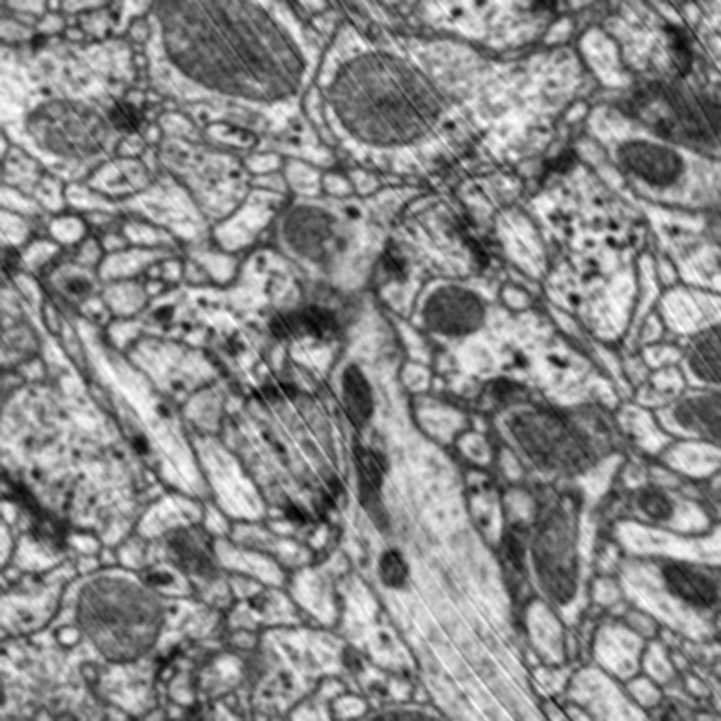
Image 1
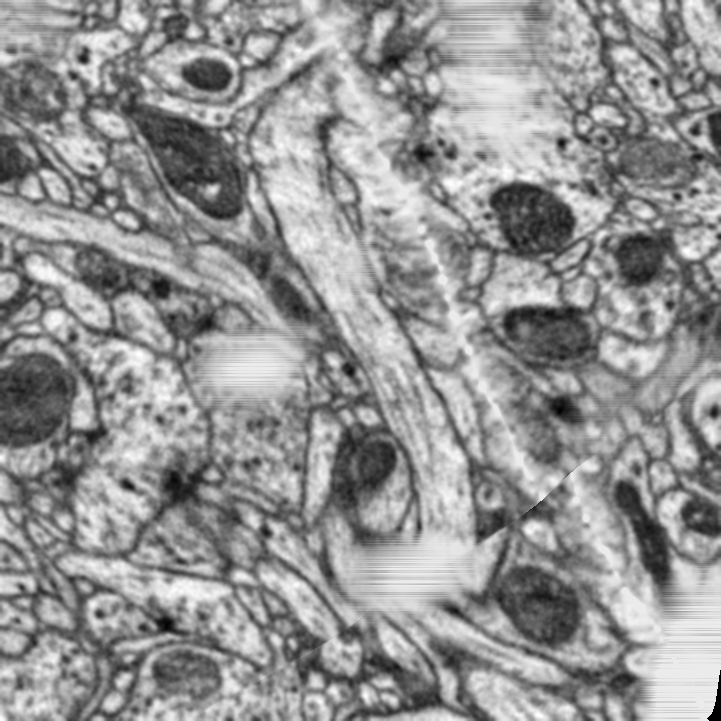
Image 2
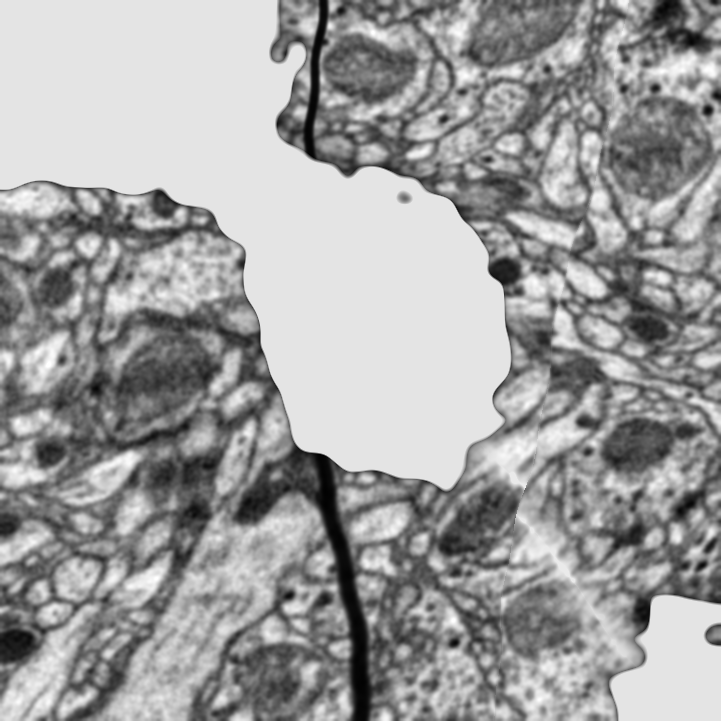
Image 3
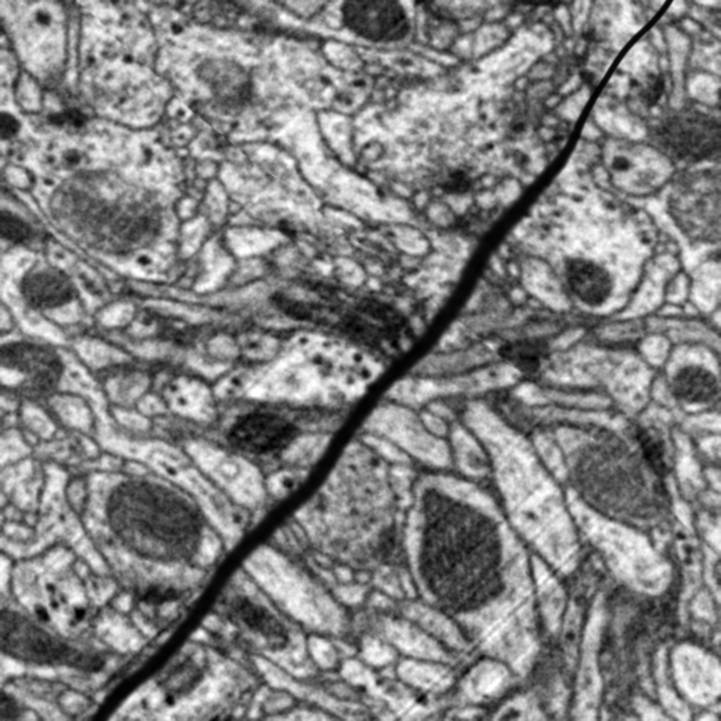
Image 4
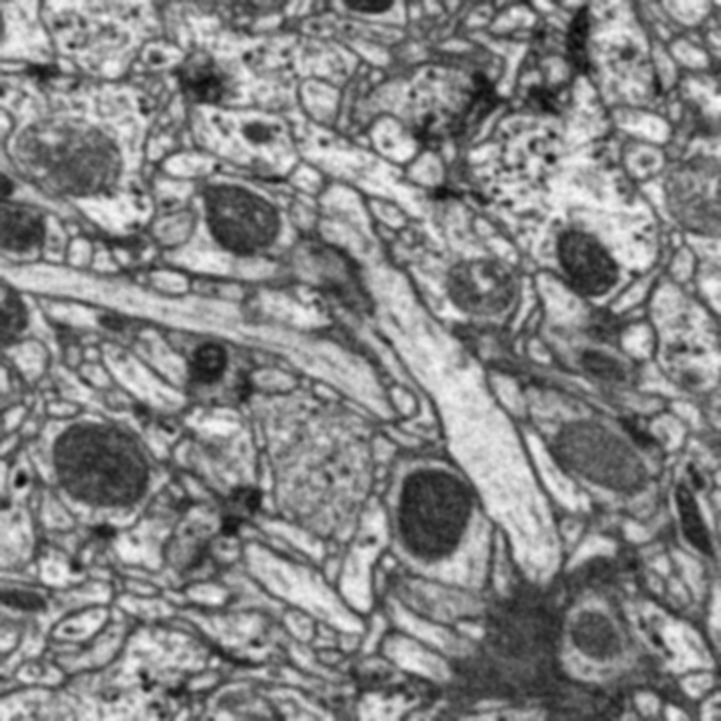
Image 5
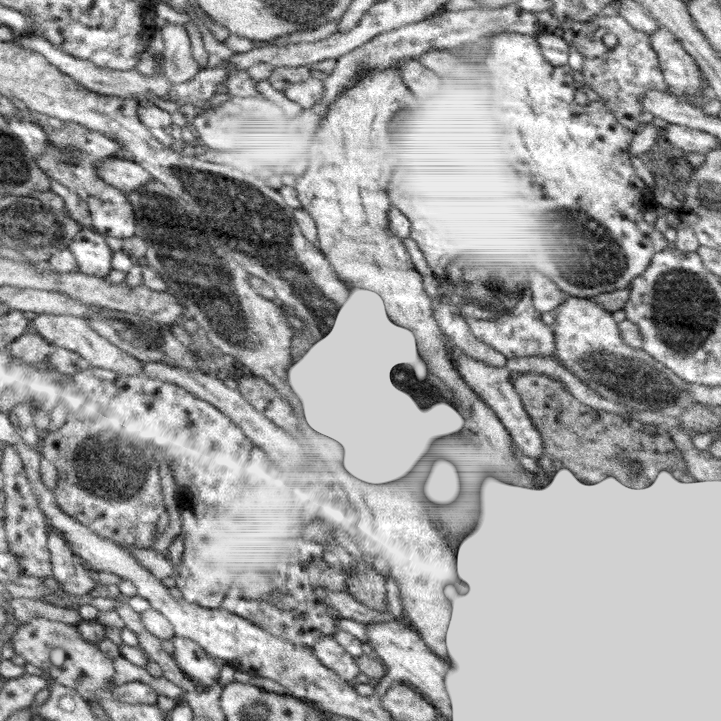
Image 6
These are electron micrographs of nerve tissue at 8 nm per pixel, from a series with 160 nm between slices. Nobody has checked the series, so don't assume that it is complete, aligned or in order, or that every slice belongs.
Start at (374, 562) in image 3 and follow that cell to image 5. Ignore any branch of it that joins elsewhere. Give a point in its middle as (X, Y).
(355, 584)

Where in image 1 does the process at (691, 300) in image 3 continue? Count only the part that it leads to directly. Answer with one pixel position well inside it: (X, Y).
(11, 230)

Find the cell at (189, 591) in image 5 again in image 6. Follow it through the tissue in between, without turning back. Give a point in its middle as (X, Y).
(284, 589)

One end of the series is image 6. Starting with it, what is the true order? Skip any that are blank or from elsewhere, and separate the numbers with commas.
6, 2, 5, 4, 3, 1

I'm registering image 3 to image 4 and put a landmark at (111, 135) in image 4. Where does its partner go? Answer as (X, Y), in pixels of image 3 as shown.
(643, 57)

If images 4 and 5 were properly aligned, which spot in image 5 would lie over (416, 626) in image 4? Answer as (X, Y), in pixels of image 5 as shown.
(379, 590)

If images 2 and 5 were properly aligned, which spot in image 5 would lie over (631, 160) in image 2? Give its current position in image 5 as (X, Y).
(685, 191)

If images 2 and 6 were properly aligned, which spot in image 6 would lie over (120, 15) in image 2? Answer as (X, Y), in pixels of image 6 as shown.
(162, 74)

